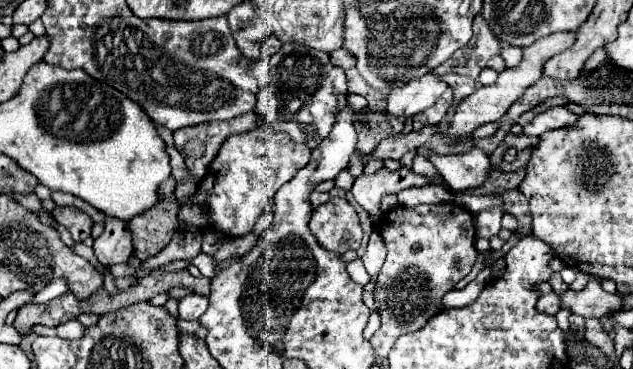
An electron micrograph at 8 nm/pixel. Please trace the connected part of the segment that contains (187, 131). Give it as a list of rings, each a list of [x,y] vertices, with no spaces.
[[[244,114],[240,118],[232,118],[228,122],[220,122],[220,124],[198,124],[196,128],[180,128],[174,132],[174,142],[176,142],[176,148],[182,152],[184,160],[186,160],[186,166],[190,168],[192,172],[192,180],[188,182],[182,182],[180,186],[176,186],[175,195],[176,200],[180,206],[188,204],[189,198],[194,194],[198,180],[202,179],[202,176],[206,176],[208,168],[210,168],[210,162],[216,158],[220,146],[226,142],[228,136],[232,134],[242,134],[242,132],[248,132],[248,130],[254,130],[256,126],[256,118],[250,114]]]

